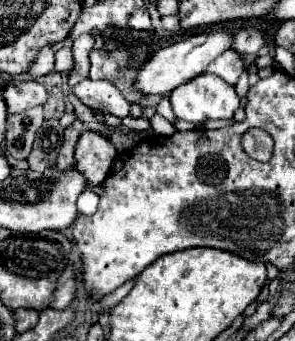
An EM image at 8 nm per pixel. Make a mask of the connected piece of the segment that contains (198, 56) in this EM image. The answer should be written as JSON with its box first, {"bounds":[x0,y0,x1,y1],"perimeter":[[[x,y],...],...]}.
{"bounds":[134,29,232,95],"perimeter":[[[228,29],[222,31],[212,31],[212,33],[202,33],[202,35],[192,35],[184,41],[166,45],[158,51],[152,53],[152,57],[146,61],[146,65],[138,71],[134,89],[140,91],[142,95],[168,95],[174,91],[174,87],[188,83],[190,79],[198,77],[204,73],[204,69],[226,49],[230,49],[232,43],[232,33]]]}

